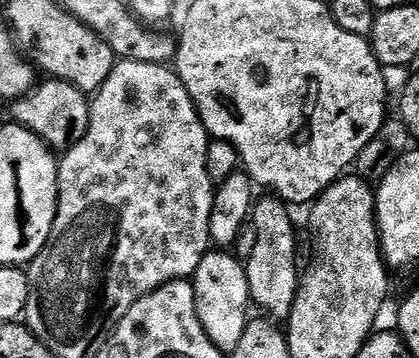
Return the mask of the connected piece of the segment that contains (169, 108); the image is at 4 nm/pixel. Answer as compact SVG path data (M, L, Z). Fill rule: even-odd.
M119 59L110 72L110 77L104 81L93 97L92 107L89 109L89 128L76 148L86 152L86 156L74 156L70 160L70 189L68 185L61 185L58 200L58 216L52 243L56 246L70 244L86 248L86 264L82 264L82 276L102 276L106 280L106 296L102 296L102 304L98 308L122 308L122 300L137 300L140 289L134 285L134 272L130 264L143 268L148 274L148 284L157 284L159 288L172 280L184 280L193 277L200 266L201 260L211 251L210 222L213 218L214 195L216 180L210 177L210 144L212 137L206 130L206 123L198 113L194 99L188 94L184 82L173 67L163 64L149 64L144 61Z

